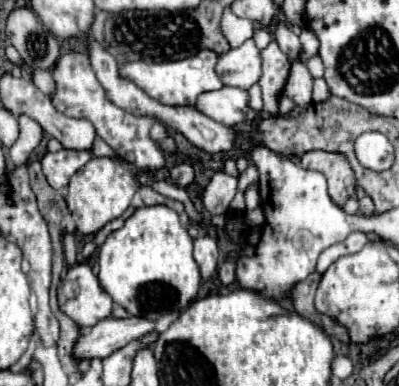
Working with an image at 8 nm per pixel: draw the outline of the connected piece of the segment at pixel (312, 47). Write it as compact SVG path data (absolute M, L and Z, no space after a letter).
M304 28L304 30L302 30L300 42L302 42L302 52L300 52L300 56L296 58L298 62L306 62L306 60L310 60L312 56L318 54L318 38L314 36L314 32L310 32L310 28Z

